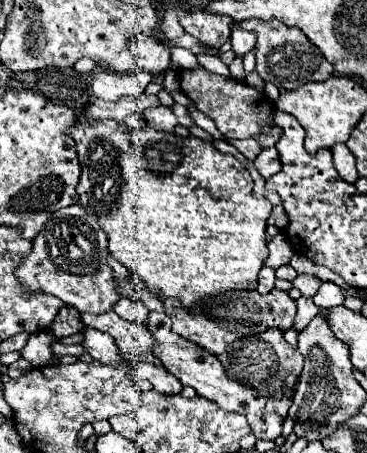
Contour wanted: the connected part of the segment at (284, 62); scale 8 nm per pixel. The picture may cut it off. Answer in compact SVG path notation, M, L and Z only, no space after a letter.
M255 17L239 21L239 23L235 21L233 27L243 27L257 35L257 45L255 45L257 69L255 71L265 83L273 83L279 89L297 89L311 81L327 81L333 75L333 65L297 27L285 27L283 23L277 23L277 19L263 21Z

